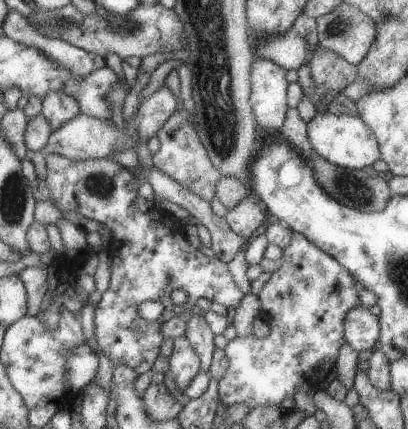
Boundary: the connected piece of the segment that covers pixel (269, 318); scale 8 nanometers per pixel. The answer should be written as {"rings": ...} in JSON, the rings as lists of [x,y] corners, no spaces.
{"rings":[[[291,231],[288,245],[282,249],[283,262],[272,272],[270,278],[261,286],[258,299],[261,304],[259,317],[268,325],[269,335],[257,338],[235,337],[227,341],[224,348],[228,358],[227,372],[218,380],[218,400],[225,406],[245,402],[249,410],[256,406],[279,405],[282,398],[292,397],[297,385],[302,381],[313,380],[313,372],[327,359],[334,363],[339,345],[345,341],[342,322],[347,310],[358,302],[354,278],[332,256],[325,254],[311,244],[302,234]]]}

